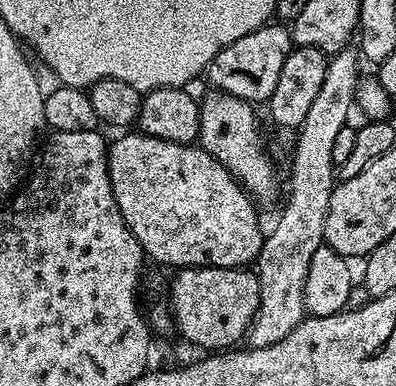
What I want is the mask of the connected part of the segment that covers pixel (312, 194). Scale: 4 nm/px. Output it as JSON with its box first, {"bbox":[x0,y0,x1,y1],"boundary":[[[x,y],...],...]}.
{"bbox":[248,47,360,349],"boundary":[[[347,47],[333,54],[327,60],[324,84],[312,102],[308,111],[308,119],[296,130],[298,142],[294,145],[294,158],[290,161],[290,194],[286,197],[286,206],[274,225],[274,230],[265,234],[262,250],[258,253],[256,272],[260,283],[260,307],[256,311],[254,321],[248,330],[249,348],[259,349],[272,343],[280,343],[284,335],[288,335],[307,316],[304,303],[304,278],[308,275],[308,263],[312,263],[312,254],[316,247],[324,244],[324,223],[328,219],[328,203],[332,199],[332,191],[336,184],[336,166],[332,159],[332,147],[335,146],[336,135],[351,120],[350,108],[356,105],[356,94],[360,84],[358,77],[358,61],[360,53],[357,48]]]}

